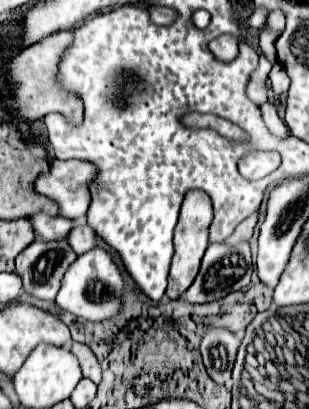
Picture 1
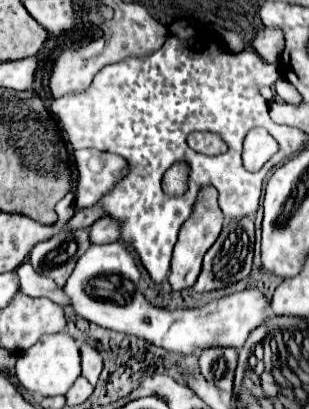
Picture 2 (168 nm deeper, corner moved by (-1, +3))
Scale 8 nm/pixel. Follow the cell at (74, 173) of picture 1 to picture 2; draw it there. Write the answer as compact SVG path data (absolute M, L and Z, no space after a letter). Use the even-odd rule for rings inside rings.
M98 149L74 151L74 159L78 163L76 205L80 209L96 205L102 195L110 193L130 171L130 165L124 161L124 157Z

